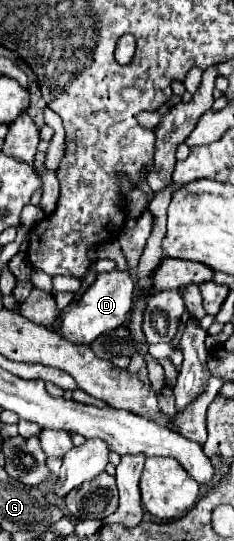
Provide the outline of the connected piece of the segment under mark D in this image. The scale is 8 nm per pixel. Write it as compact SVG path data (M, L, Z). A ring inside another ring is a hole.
M106 271L100 273L98 279L90 285L84 297L78 303L70 303L64 311L60 311L60 337L72 343L86 343L90 345L100 335L122 327L132 311L136 281L128 271Z

